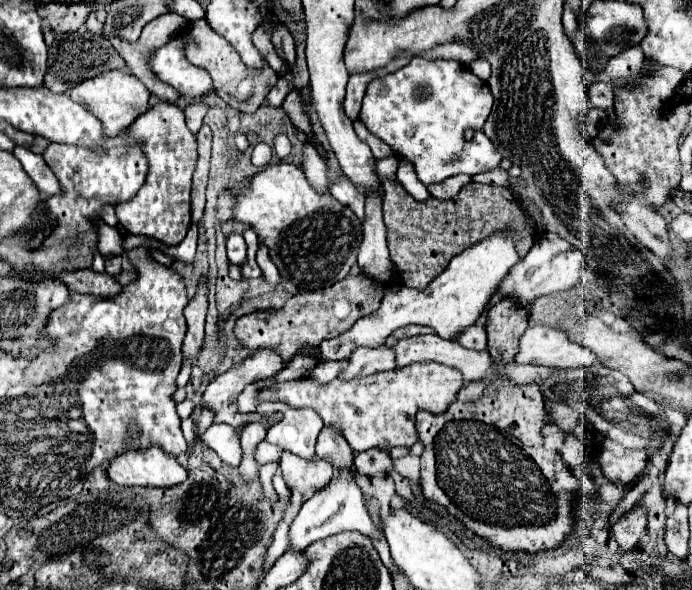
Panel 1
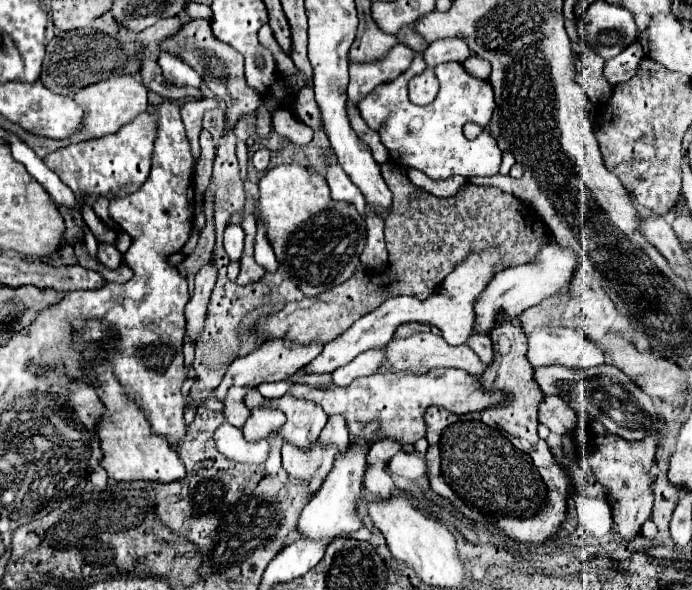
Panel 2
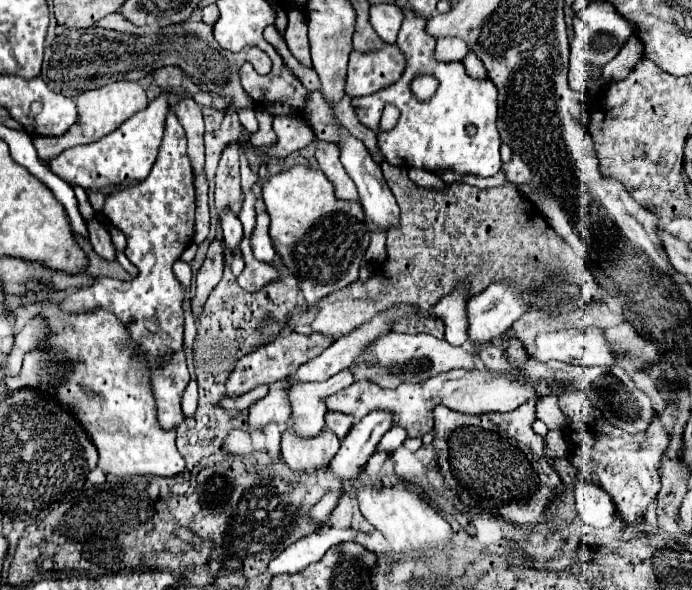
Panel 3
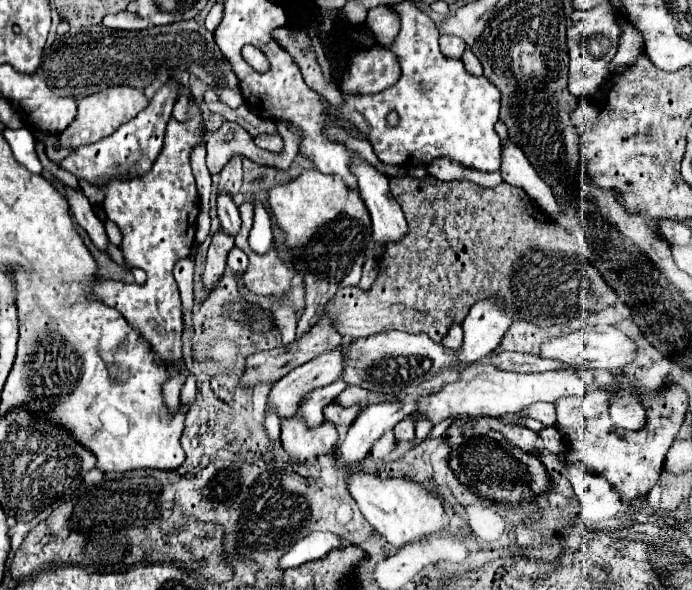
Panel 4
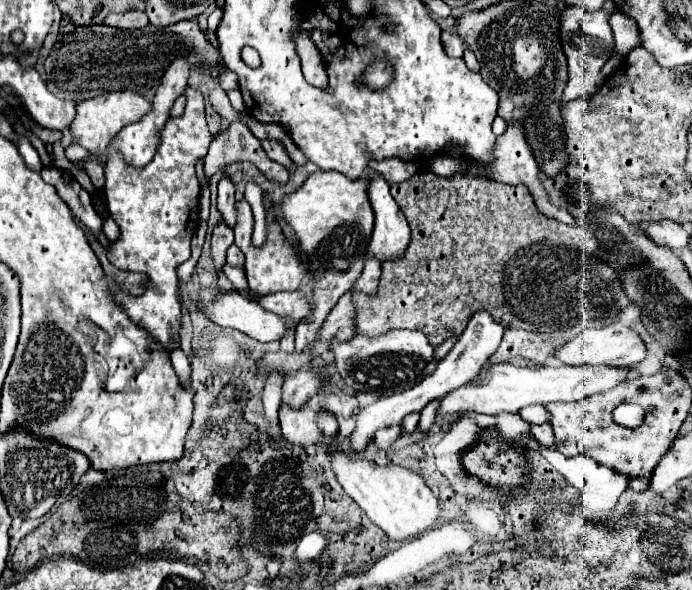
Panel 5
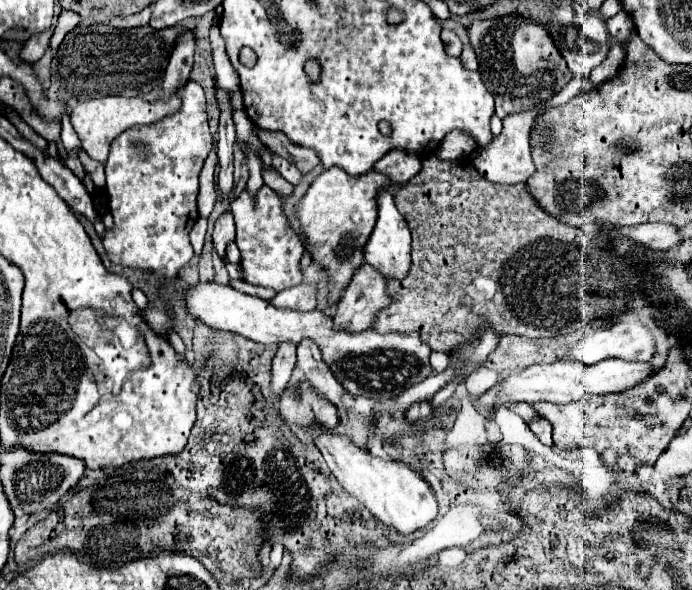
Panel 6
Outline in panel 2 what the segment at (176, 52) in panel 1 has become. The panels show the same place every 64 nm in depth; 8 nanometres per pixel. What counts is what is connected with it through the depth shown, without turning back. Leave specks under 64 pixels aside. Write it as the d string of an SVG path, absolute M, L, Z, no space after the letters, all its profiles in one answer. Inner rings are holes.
M162 52L158 58L158 66L162 68L166 82L170 82L174 86L200 88L204 84L204 78L200 78L200 74L196 74L196 70L192 66L188 66L184 60L180 60L176 54Z

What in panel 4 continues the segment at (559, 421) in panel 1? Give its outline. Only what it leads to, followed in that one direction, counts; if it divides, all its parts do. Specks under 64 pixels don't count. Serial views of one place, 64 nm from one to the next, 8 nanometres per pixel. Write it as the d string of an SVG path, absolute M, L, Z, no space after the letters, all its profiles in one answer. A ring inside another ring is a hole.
M536 402L526 408L530 418L540 420L544 426L556 426L556 408L552 402Z

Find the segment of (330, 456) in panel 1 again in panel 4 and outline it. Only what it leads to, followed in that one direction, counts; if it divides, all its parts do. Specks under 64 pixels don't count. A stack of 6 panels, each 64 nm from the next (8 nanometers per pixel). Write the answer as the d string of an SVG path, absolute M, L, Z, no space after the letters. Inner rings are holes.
M334 402L332 404L328 404L326 408L324 408L324 418L326 418L326 422L330 422L330 424L334 424L338 430L340 430L340 426L350 426L354 420L356 420L356 416L358 416L358 408L340 408L338 404L334 406Z

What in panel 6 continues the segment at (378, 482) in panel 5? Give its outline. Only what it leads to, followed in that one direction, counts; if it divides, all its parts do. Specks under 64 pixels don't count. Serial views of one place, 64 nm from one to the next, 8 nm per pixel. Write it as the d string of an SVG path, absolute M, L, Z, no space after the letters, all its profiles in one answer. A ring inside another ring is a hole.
M318 430L314 432L314 444L322 452L328 468L342 484L342 488L352 494L364 508L384 526L396 530L406 536L412 534L426 524L430 524L438 514L438 502L430 486L424 482L420 474L410 470L404 464L396 464L394 460L380 460L370 452L362 452L362 448L354 446L346 436Z

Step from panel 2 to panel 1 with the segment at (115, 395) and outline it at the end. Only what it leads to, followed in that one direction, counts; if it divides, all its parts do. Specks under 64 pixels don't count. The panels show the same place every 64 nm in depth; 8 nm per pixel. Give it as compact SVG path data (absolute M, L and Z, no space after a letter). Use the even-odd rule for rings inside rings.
M150 446L144 452L126 452L110 460L106 474L118 486L172 488L186 480L186 470L158 446Z

